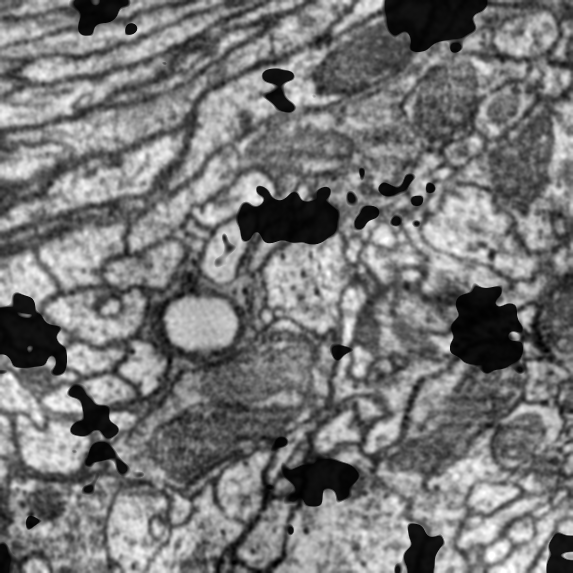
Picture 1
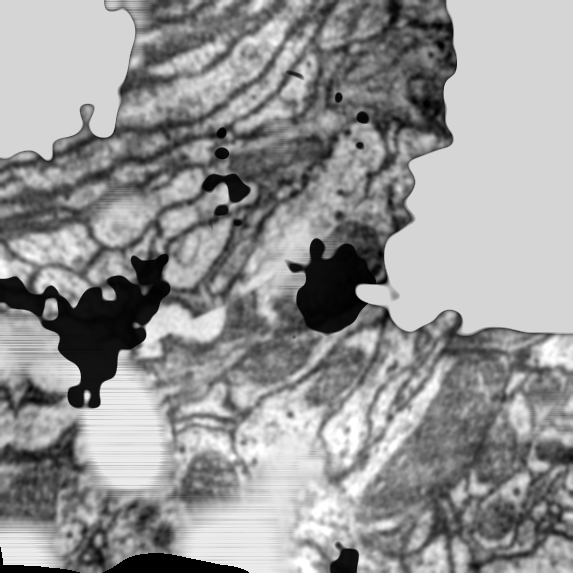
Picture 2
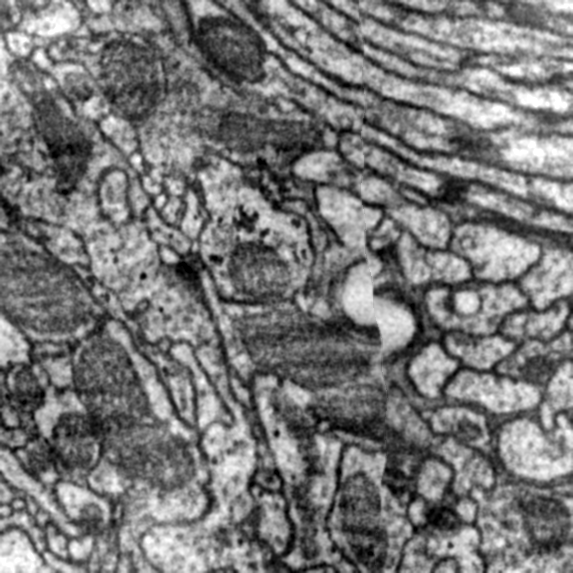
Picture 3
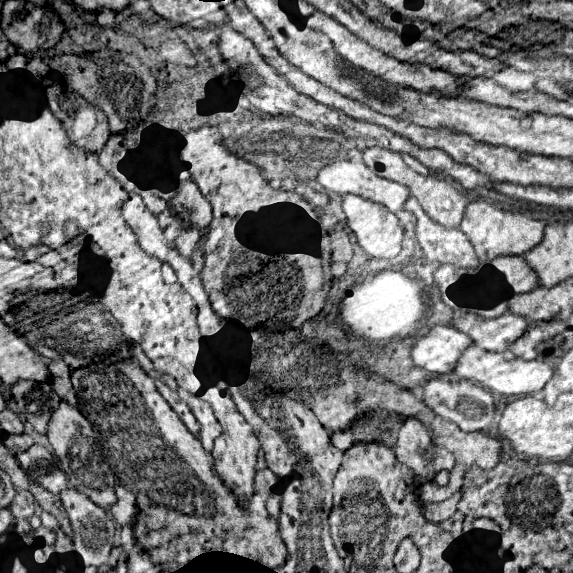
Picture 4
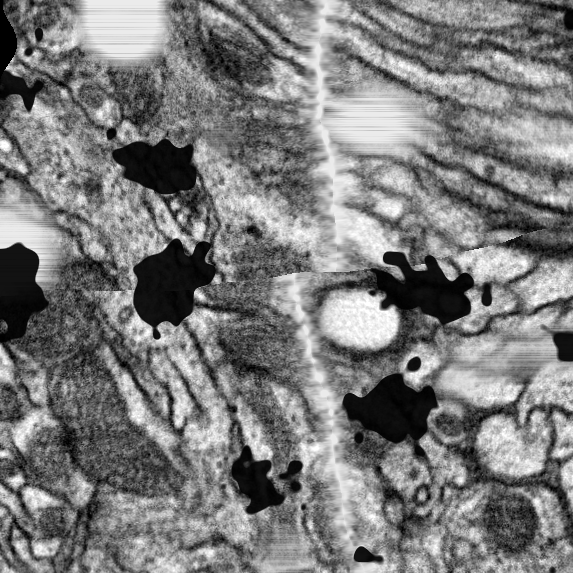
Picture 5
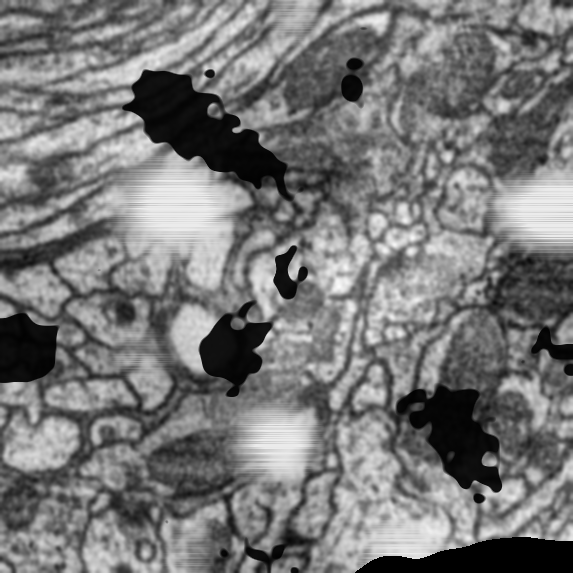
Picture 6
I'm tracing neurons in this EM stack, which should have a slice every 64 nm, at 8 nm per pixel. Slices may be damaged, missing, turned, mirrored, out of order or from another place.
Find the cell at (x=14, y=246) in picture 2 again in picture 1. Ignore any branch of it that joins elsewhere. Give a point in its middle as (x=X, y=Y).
(x=78, y=260)

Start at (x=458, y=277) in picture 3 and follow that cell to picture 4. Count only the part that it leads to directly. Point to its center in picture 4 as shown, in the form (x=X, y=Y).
(x=451, y=247)

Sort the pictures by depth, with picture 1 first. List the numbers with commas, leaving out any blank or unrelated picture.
1, 6, 3, 5, 4, 2

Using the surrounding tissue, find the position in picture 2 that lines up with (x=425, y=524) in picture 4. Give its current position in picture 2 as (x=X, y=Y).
(x=141, y=508)

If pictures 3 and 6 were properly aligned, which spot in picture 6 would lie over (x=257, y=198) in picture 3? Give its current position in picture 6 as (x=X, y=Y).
(x=291, y=229)

